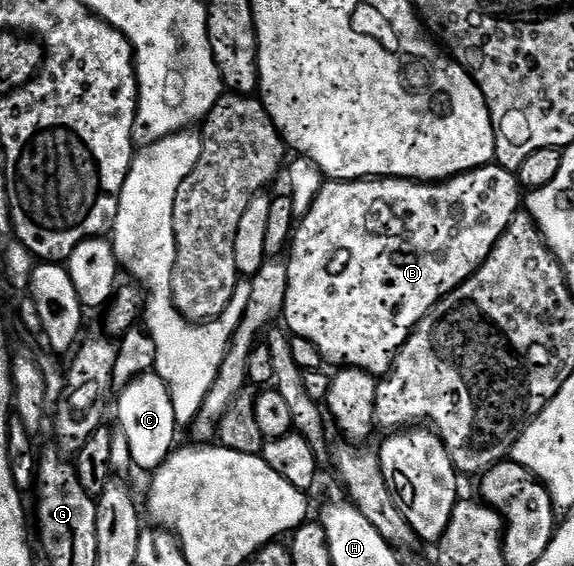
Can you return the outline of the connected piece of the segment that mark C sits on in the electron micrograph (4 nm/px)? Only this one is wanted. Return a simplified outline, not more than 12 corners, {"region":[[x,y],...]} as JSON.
{"region":[[151,371],[118,396],[117,428],[135,470],[159,469],[180,430]]}

